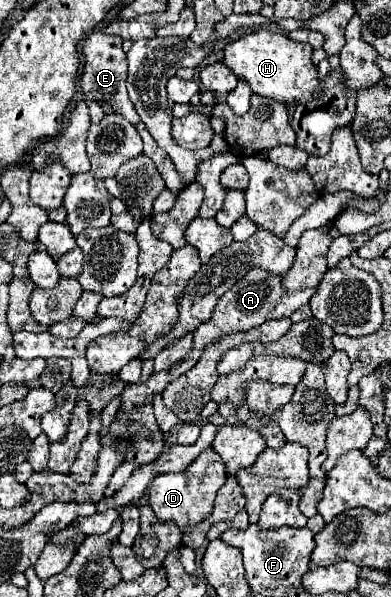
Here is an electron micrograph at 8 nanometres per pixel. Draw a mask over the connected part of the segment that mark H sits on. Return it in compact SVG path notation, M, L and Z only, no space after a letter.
M260 29L250 35L242 35L236 41L228 43L224 49L224 63L238 77L246 79L254 93L272 97L282 103L308 101L320 93L320 79L316 65L310 59L312 45L296 43L282 33Z

